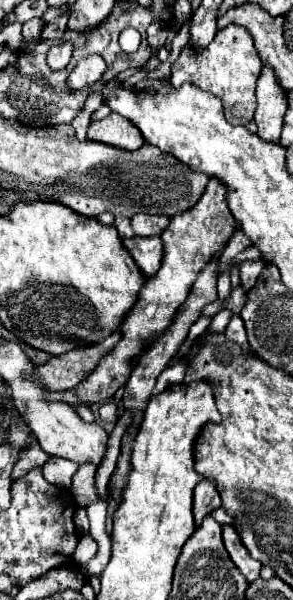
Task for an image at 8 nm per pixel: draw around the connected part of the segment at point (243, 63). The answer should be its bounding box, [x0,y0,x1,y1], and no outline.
[170,24,262,126]

